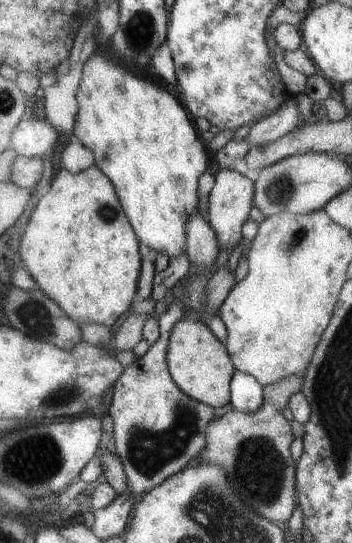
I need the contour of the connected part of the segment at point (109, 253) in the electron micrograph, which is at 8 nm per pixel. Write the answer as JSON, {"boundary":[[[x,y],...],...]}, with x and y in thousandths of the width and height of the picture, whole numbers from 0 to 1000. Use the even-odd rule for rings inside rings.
{"boundary":[[[273,306],[205,320],[173,313],[134,357],[99,374],[57,440],[63,488],[80,497],[102,529],[128,538],[224,599],[281,595],[313,604],[355,573],[369,573],[389,540],[401,470],[389,431],[349,389],[313,330]]]}

